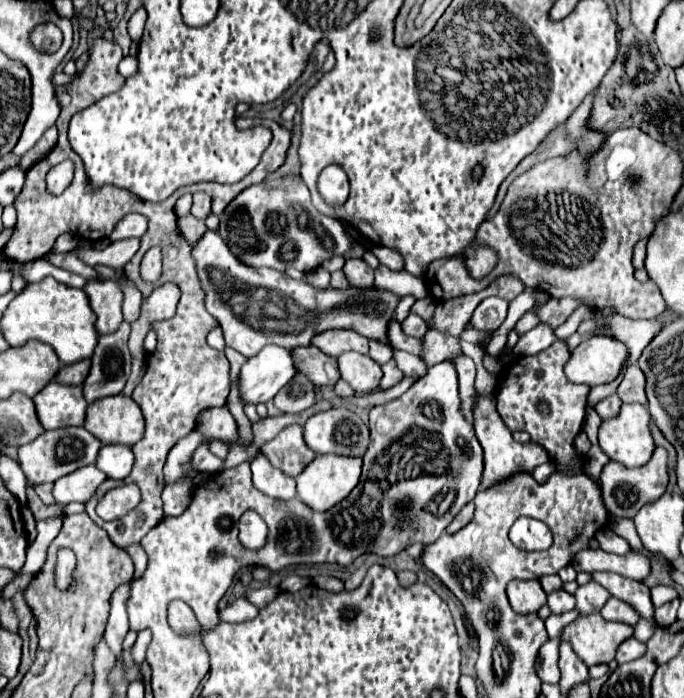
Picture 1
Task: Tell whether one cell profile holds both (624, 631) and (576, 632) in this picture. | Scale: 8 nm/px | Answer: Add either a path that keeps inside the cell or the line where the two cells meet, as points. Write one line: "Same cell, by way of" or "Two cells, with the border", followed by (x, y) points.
Same cell, by way of (582, 635)

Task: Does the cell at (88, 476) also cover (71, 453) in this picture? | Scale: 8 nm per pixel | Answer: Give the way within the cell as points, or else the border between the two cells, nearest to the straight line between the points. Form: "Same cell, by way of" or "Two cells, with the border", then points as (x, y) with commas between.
Two cells, with the border (54, 484), (57, 479), (70, 475), (73, 471), (78, 471), (80, 468), (95, 464)

